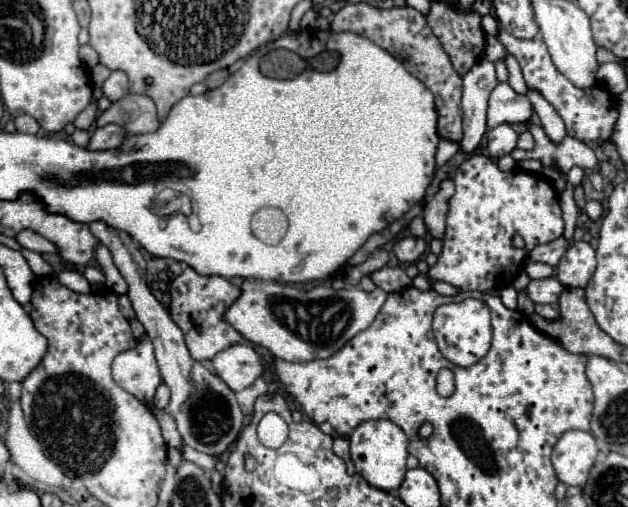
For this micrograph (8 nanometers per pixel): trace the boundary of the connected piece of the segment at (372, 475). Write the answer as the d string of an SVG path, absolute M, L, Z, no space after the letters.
M371 420L363 422L355 428L355 432L349 436L351 444L351 460L355 464L355 470L359 476L363 476L371 486L379 490L399 490L403 484L403 474L407 472L405 460L407 460L407 436L403 430L389 422L389 420Z

